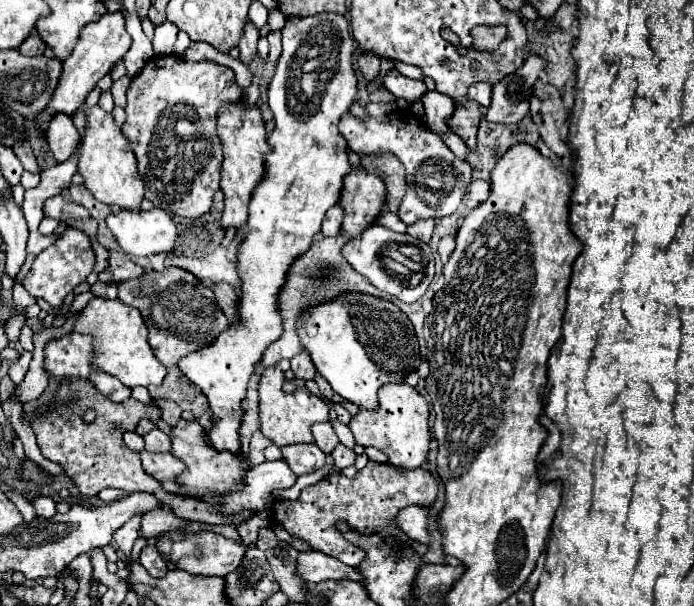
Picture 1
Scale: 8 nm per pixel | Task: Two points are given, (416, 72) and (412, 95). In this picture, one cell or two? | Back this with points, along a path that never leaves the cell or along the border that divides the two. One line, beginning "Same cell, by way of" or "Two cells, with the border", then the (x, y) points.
Two cells, with the border (395, 68), (400, 73), (402, 73), (402, 75), (410, 77), (410, 79), (423, 80)

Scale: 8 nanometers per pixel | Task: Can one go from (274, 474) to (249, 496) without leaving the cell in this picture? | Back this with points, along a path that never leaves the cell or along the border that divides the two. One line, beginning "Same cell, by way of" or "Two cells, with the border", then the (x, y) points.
Same cell, by way of (260, 485)

